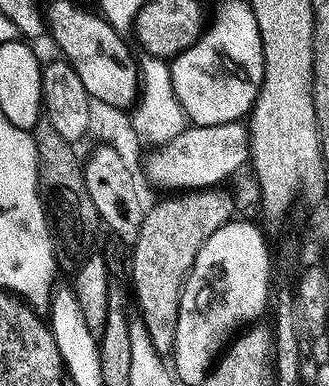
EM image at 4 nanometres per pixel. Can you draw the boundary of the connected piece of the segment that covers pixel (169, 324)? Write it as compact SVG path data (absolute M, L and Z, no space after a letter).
M224 188L198 189L185 191L180 195L169 195L166 201L150 208L145 214L143 231L132 246L133 289L141 293L137 305L141 308L140 320L144 321L147 331L154 341L155 351L162 355L172 354L179 327L181 292L185 280L193 270L199 251L223 226L238 216L237 205Z

